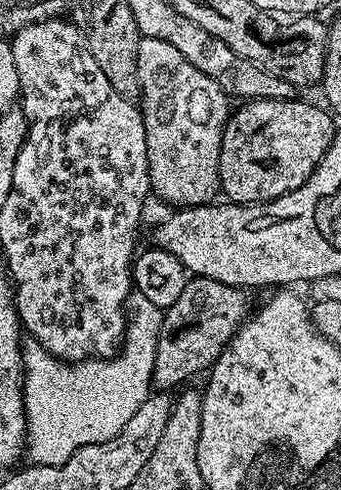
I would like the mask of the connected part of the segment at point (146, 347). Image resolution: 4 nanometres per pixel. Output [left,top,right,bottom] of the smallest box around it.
[22,291,164,465]

